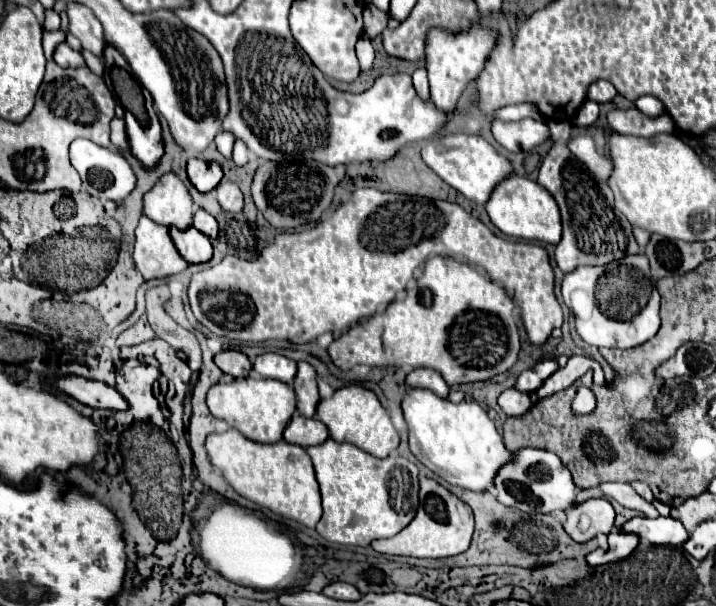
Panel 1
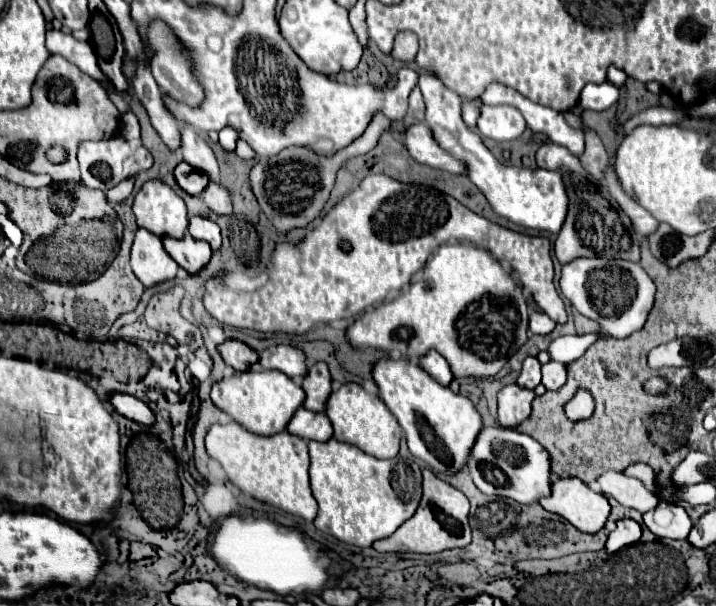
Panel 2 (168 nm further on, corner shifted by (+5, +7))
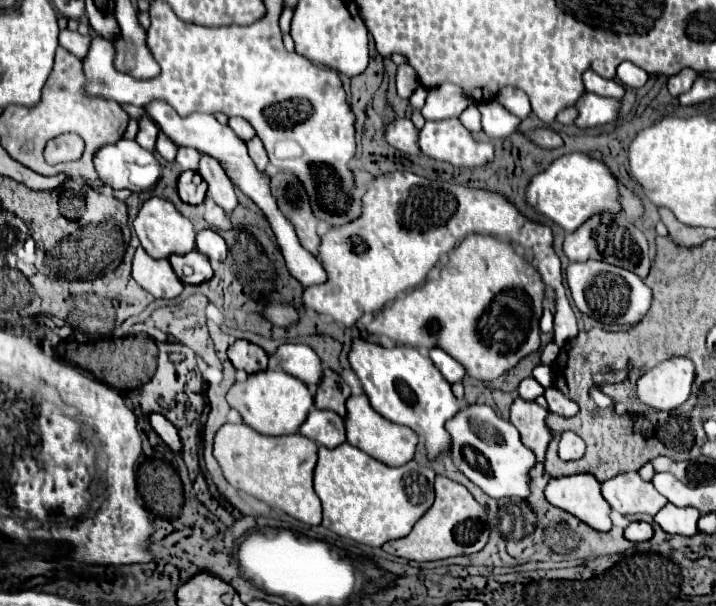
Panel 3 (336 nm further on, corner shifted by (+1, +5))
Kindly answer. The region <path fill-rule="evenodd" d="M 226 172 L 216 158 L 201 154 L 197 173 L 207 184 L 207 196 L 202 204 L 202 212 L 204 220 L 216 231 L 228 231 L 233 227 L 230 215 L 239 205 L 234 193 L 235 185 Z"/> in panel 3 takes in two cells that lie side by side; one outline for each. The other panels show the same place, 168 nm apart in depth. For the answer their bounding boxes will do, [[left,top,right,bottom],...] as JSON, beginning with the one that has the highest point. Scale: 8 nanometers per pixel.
[[197,154,239,216],[202,196,233,231]]

